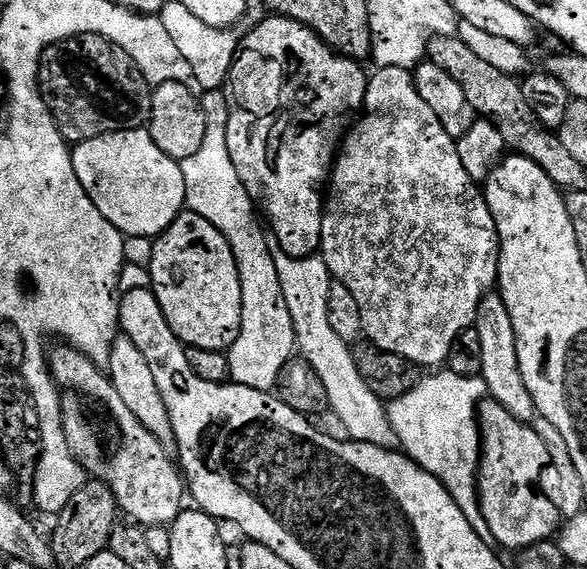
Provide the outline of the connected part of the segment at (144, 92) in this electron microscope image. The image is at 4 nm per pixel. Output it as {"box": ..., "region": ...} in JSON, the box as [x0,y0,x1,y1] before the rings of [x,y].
{"box":[38,32,151,146],"region":[[[89,32],[48,48],[38,66],[38,83],[62,137],[77,146],[104,134],[143,127],[150,119],[151,84],[120,46]]]}

